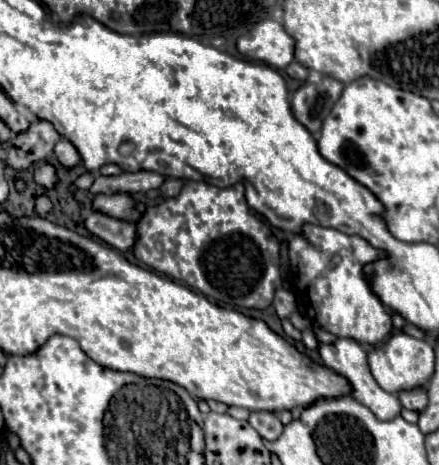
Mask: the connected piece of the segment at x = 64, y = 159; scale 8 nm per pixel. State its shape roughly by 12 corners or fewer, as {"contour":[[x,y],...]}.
{"contour":[[61,138],[55,154],[63,166],[79,162],[77,148]]}

